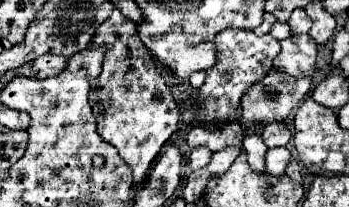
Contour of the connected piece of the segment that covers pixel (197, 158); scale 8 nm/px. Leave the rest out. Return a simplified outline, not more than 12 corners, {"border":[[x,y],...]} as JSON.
{"border":[[197,147],[189,155],[191,169],[205,167],[211,161],[207,147]]}

